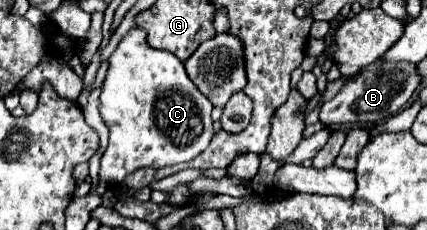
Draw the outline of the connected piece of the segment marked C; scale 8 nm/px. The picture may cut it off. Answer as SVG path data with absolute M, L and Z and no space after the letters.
M128 30L118 48L108 58L108 72L100 92L100 116L110 130L110 144L102 156L100 178L108 186L116 186L138 168L164 168L192 160L202 150L206 150L210 138L214 136L210 110L212 104L202 98L202 92L198 92L194 82L190 82L188 74L184 72L184 64L174 54L150 48L146 42L146 30Z

